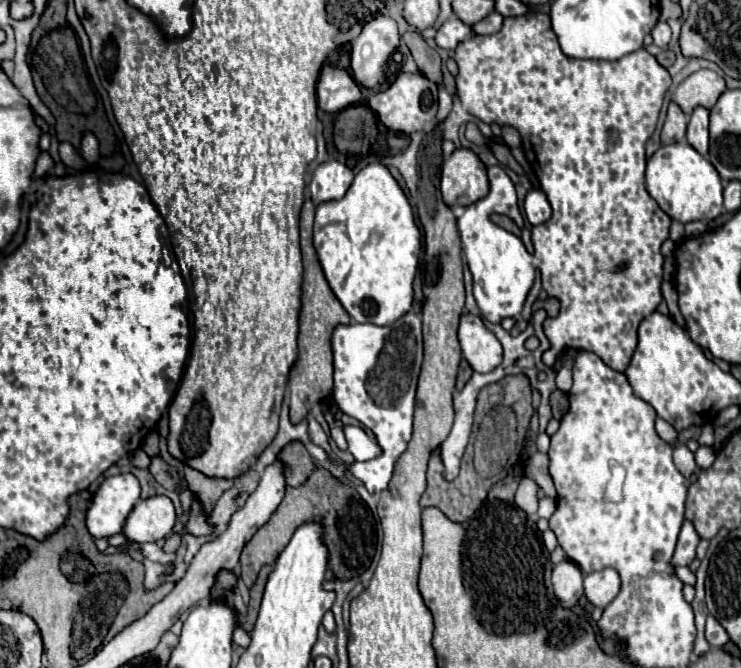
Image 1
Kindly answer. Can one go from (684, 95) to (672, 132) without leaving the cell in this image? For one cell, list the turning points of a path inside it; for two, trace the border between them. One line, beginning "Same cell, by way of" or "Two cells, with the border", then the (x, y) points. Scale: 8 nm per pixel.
Two cells, with the border (670, 100), (672, 102), (675, 102), (683, 110), (683, 113), (685, 113), (685, 115), (689, 117)

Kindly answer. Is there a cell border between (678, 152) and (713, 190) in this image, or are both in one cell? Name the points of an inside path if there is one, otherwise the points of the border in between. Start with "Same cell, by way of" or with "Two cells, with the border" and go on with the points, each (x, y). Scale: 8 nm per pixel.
Same cell, by way of (694, 168), (706, 172)

